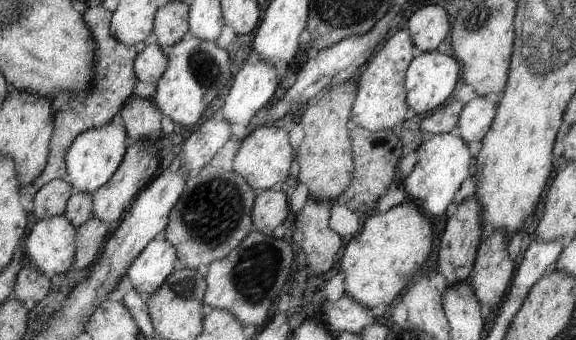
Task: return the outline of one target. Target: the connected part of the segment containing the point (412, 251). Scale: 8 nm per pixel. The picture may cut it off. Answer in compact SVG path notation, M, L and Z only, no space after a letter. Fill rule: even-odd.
M408 199L386 213L376 212L363 218L362 230L346 243L339 260L345 294L368 309L376 305L394 305L430 257L432 239L434 229L428 217Z

